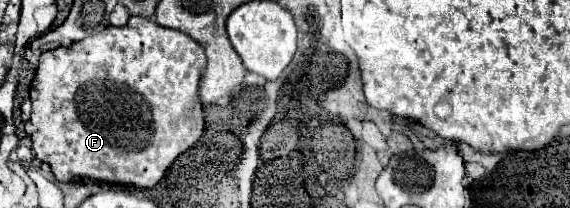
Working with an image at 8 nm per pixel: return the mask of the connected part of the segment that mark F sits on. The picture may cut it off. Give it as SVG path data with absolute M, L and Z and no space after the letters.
M132 16L126 26L106 26L94 36L88 36L84 40L72 42L70 46L62 46L56 50L48 50L40 56L40 64L36 68L36 76L30 86L30 100L32 100L32 126L36 132L32 134L32 150L38 160L50 164L54 176L58 182L72 182L74 178L92 178L100 182L110 182L110 184L130 184L138 188L154 188L162 178L168 166L186 150L190 150L204 132L204 112L202 112L202 102L198 98L198 86L200 78L206 70L206 54L204 48L192 40L188 34L180 30L170 30L160 26L158 22L150 18L140 18Z

